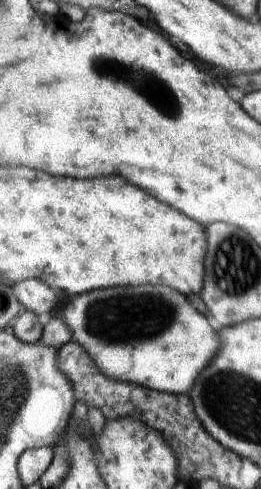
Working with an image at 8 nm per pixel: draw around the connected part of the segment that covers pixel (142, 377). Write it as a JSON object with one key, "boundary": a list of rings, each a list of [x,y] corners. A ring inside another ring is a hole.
{"boundary":[[[140,285],[140,287],[114,287],[77,295],[60,314],[68,325],[72,341],[84,347],[96,367],[108,379],[135,383],[154,391],[170,394],[188,394],[200,373],[210,365],[220,351],[217,325],[203,315],[176,289],[166,285]]]}

